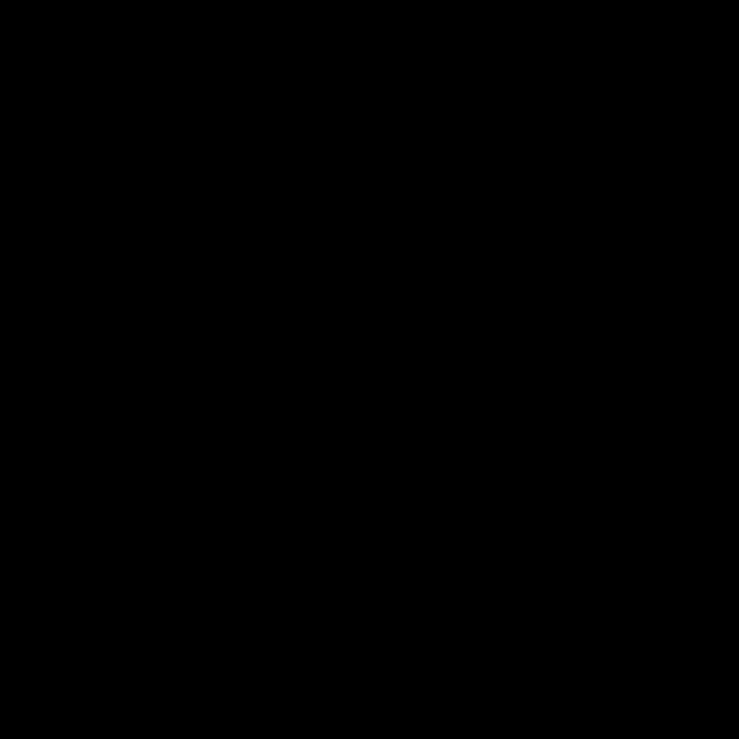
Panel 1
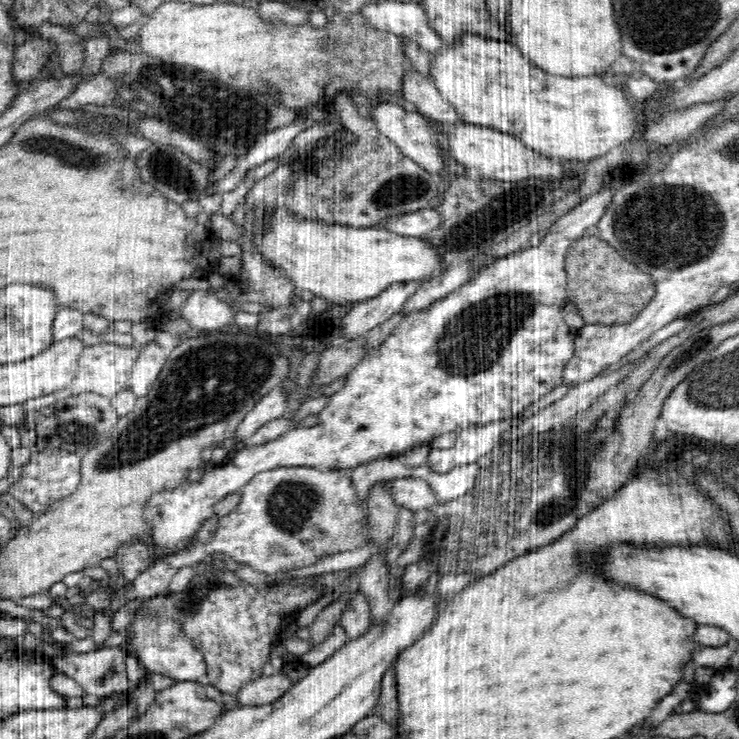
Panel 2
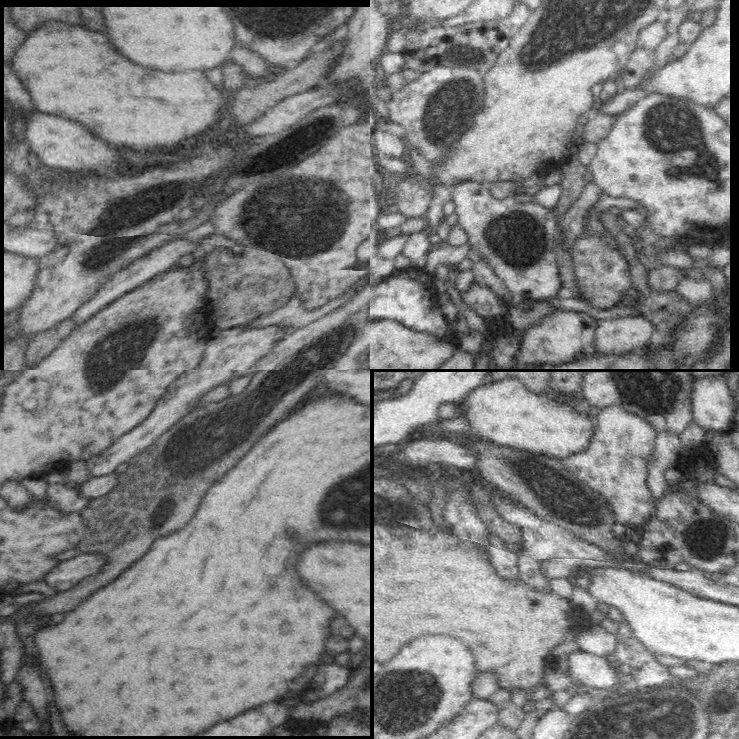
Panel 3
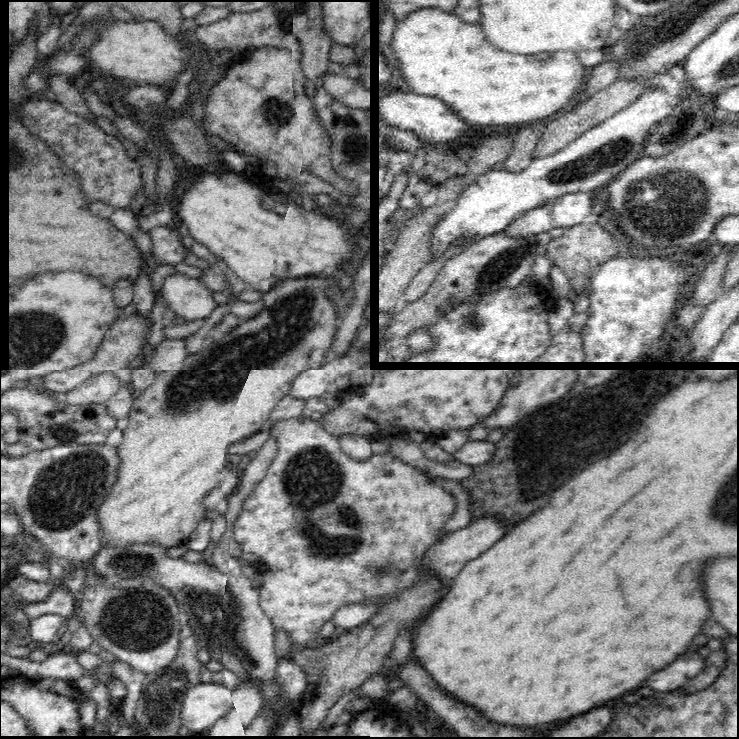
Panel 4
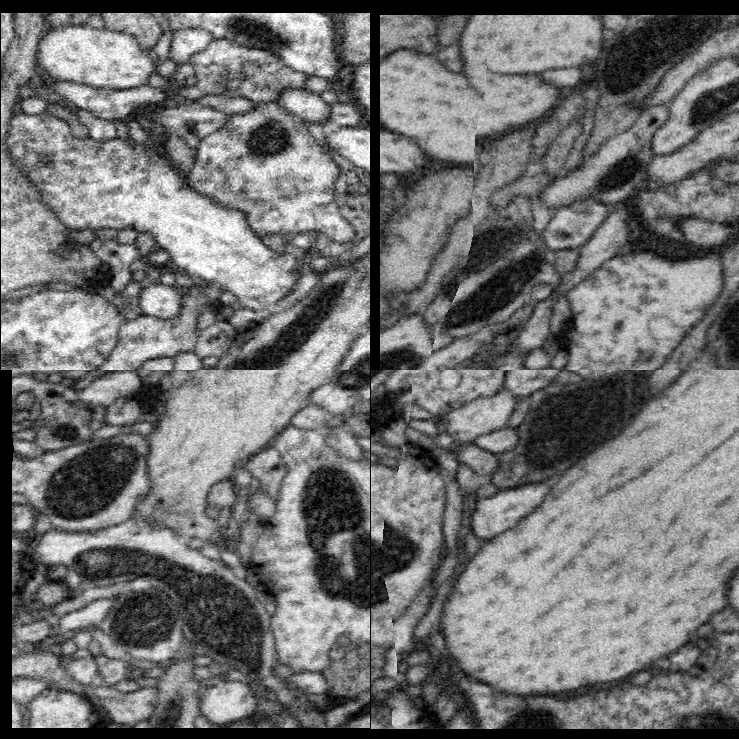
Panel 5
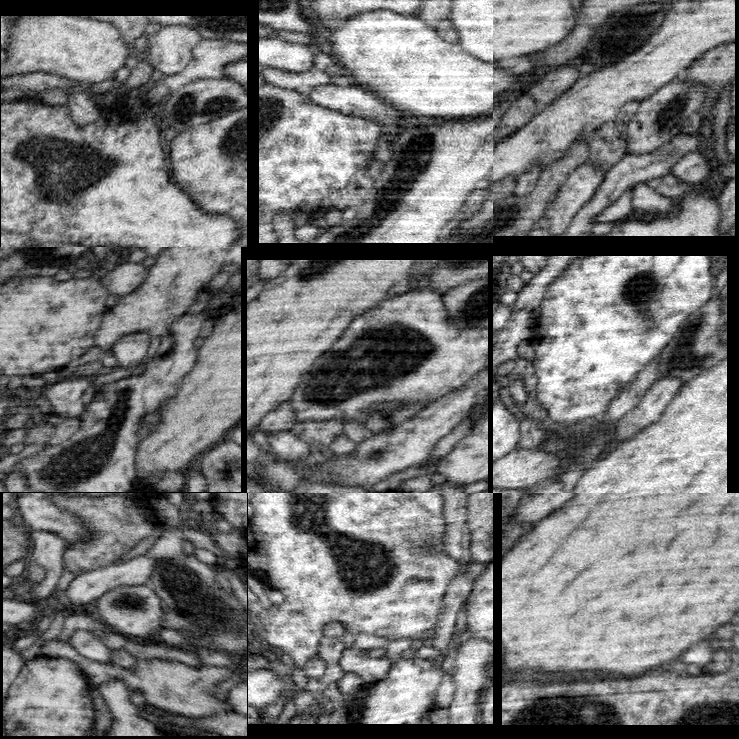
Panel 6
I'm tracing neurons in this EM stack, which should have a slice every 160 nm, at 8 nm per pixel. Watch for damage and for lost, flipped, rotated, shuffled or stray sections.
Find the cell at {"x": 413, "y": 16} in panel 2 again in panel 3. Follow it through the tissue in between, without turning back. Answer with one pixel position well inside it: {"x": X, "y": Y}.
{"x": 712, "y": 408}

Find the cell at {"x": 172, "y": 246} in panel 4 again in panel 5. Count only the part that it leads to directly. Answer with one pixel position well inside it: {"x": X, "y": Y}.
{"x": 94, "y": 184}

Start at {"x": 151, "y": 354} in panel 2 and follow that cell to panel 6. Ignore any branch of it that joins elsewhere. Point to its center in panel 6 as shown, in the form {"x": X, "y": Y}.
{"x": 131, "y": 349}

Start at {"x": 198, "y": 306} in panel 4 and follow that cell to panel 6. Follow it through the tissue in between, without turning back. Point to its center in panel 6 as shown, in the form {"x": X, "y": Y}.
{"x": 125, "y": 278}

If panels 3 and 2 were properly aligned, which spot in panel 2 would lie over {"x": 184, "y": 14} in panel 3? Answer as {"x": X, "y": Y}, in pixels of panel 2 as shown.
{"x": 567, "y": 22}

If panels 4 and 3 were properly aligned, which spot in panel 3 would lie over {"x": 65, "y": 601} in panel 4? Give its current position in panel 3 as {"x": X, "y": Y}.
{"x": 443, "y": 217}

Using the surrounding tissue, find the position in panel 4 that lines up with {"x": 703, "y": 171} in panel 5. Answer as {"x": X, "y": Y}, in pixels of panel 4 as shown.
{"x": 701, "y": 153}

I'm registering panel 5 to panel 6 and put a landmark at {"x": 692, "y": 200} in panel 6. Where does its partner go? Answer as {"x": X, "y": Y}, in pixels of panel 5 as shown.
{"x": 710, "y": 216}

